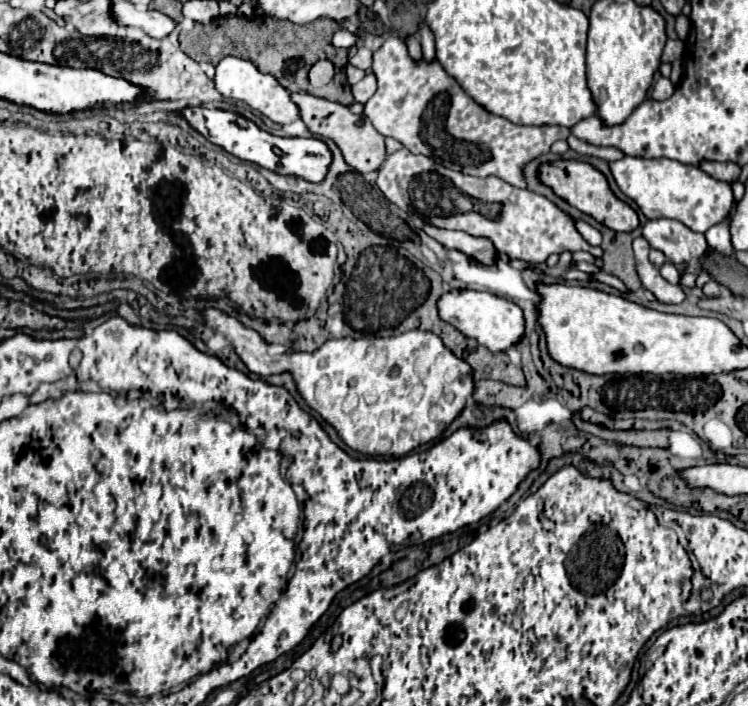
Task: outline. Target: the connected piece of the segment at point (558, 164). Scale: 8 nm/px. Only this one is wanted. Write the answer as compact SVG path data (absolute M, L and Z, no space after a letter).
M556 160L556 162L550 162L550 164L542 164L540 166L540 180L546 186L550 186L560 198L570 202L570 206L578 208L584 214L590 214L594 220L612 228L614 232L630 232L638 226L638 214L628 204L618 200L612 194L612 190L608 188L606 178L586 162Z

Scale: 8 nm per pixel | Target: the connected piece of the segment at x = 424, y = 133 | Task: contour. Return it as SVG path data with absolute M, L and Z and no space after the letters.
M390 36L384 42L384 46L374 52L372 72L378 78L378 90L364 104L366 118L370 118L370 122L382 136L392 136L398 142L402 142L404 148L408 148L410 152L424 154L424 156L432 158L434 162L438 162L440 166L446 166L450 170L458 170L458 172L464 172L470 176L490 176L492 174L518 188L526 188L524 166L530 160L550 152L552 144L558 138L566 140L570 136L570 128L564 128L564 126L528 126L526 128L520 124L512 124L510 120L506 120L502 116L490 114L486 108L476 104L450 74L446 74L444 66L438 62L438 58L414 60L408 54L408 48L406 48L406 42L402 36Z

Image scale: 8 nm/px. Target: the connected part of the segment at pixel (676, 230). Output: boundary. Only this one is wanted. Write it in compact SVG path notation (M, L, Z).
M668 218L648 220L642 228L642 236L652 248L664 252L664 256L674 264L694 262L708 248L704 234L692 232L682 222Z

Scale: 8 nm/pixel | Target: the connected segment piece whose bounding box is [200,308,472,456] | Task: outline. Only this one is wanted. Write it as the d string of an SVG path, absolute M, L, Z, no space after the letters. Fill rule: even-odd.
M204 308L200 312L202 322L214 332L222 334L232 346L240 360L248 366L250 372L258 376L268 376L276 372L290 370L294 372L294 380L302 398L322 414L326 422L330 422L340 438L356 452L368 456L404 456L410 450L418 448L440 436L446 426L462 412L468 396L472 394L472 370L470 366L456 358L442 340L432 332L408 330L390 338L340 338L328 340L316 352L296 352L290 358L286 356L268 356L266 342L258 336L258 332L242 326L234 316L228 316L218 308Z

